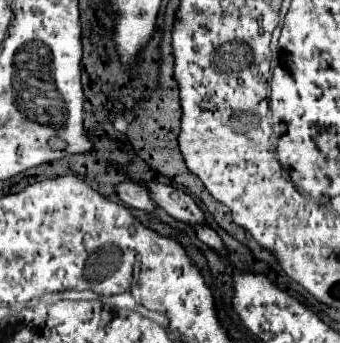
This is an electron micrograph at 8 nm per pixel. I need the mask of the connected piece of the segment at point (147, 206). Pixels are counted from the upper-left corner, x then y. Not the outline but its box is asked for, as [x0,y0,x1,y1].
[117,182,157,212]

